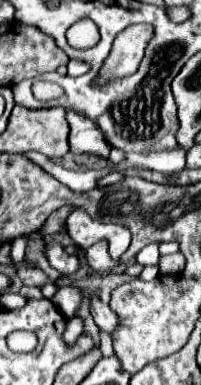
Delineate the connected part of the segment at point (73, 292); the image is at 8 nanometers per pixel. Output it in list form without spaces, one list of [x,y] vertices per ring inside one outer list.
[[[76,285],[60,287],[50,301],[54,303],[56,309],[60,309],[60,313],[64,313],[66,317],[72,317],[78,311],[80,303],[82,303],[82,291]]]

